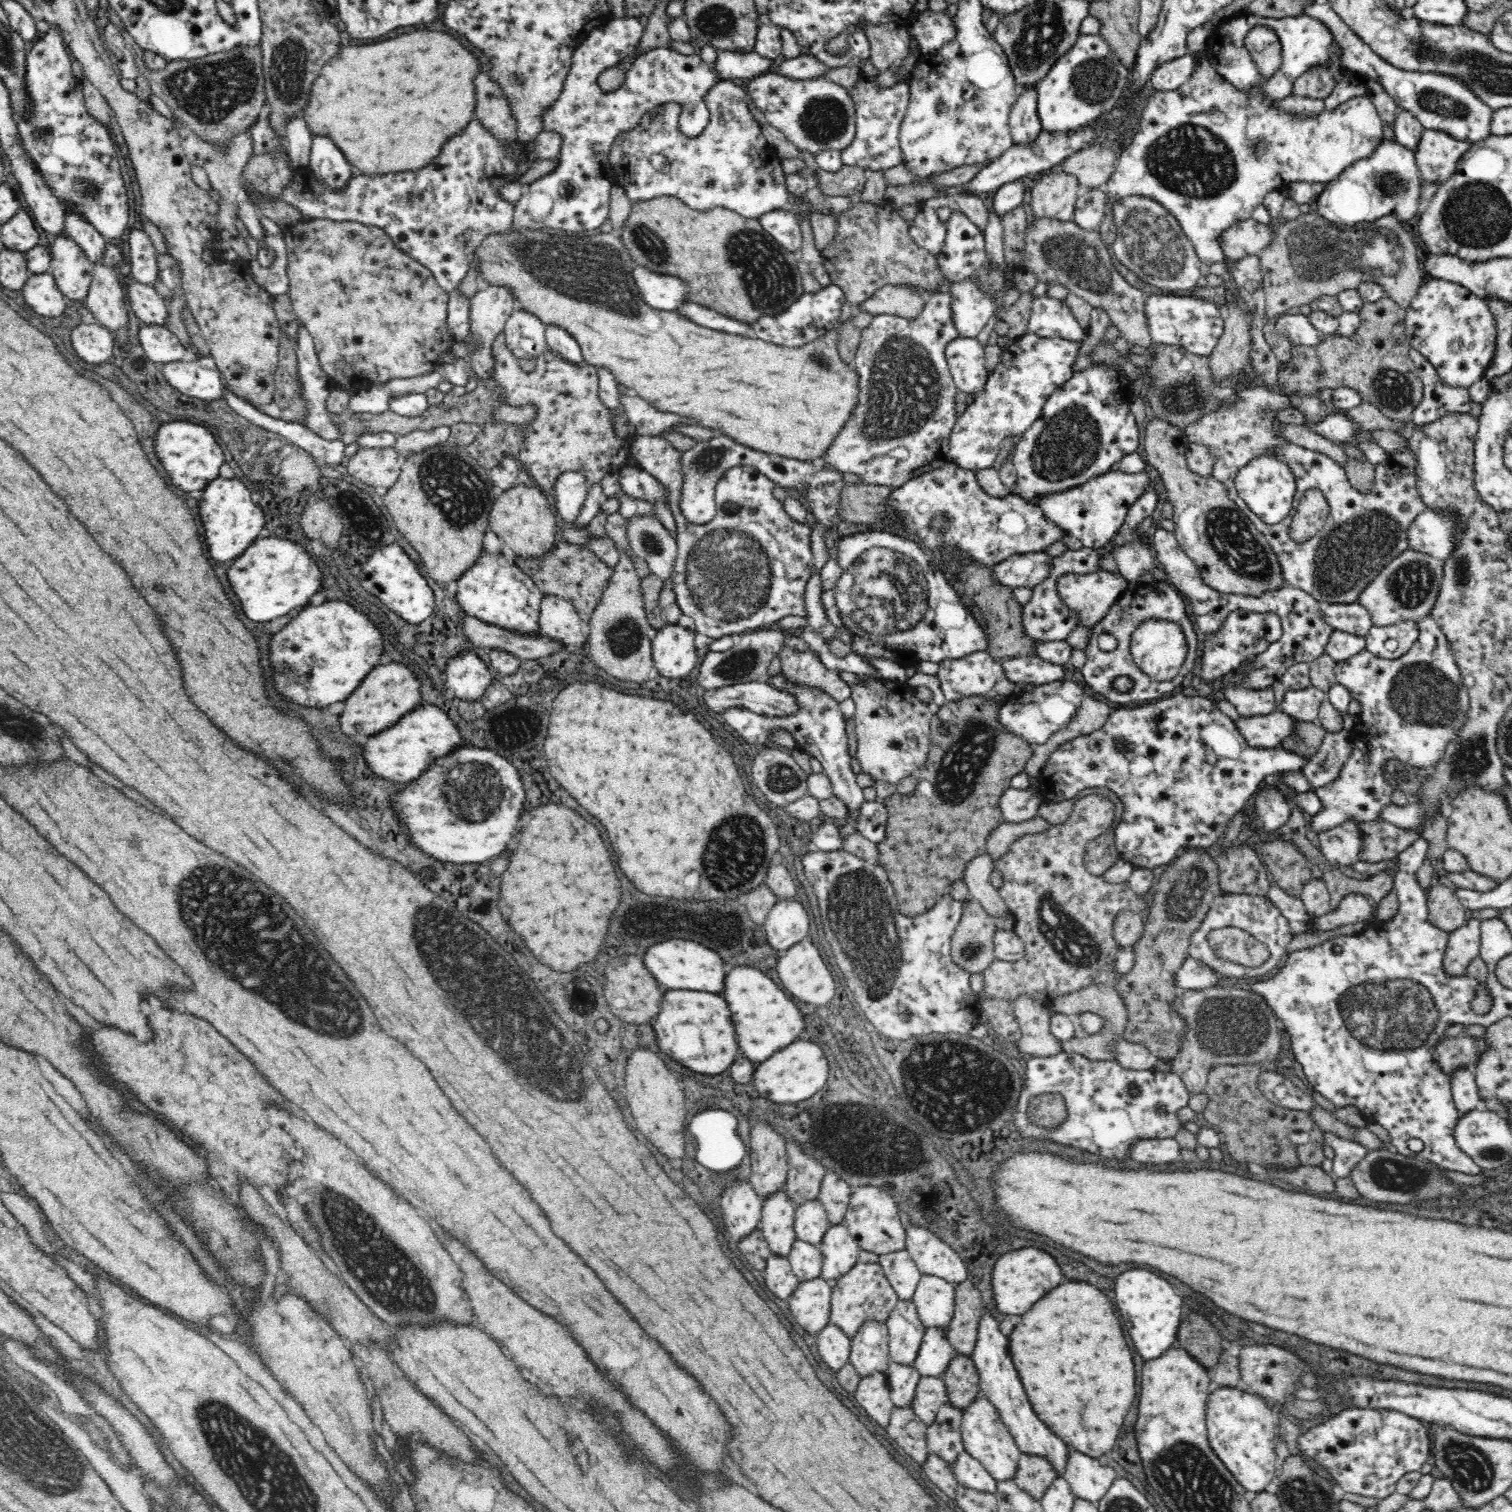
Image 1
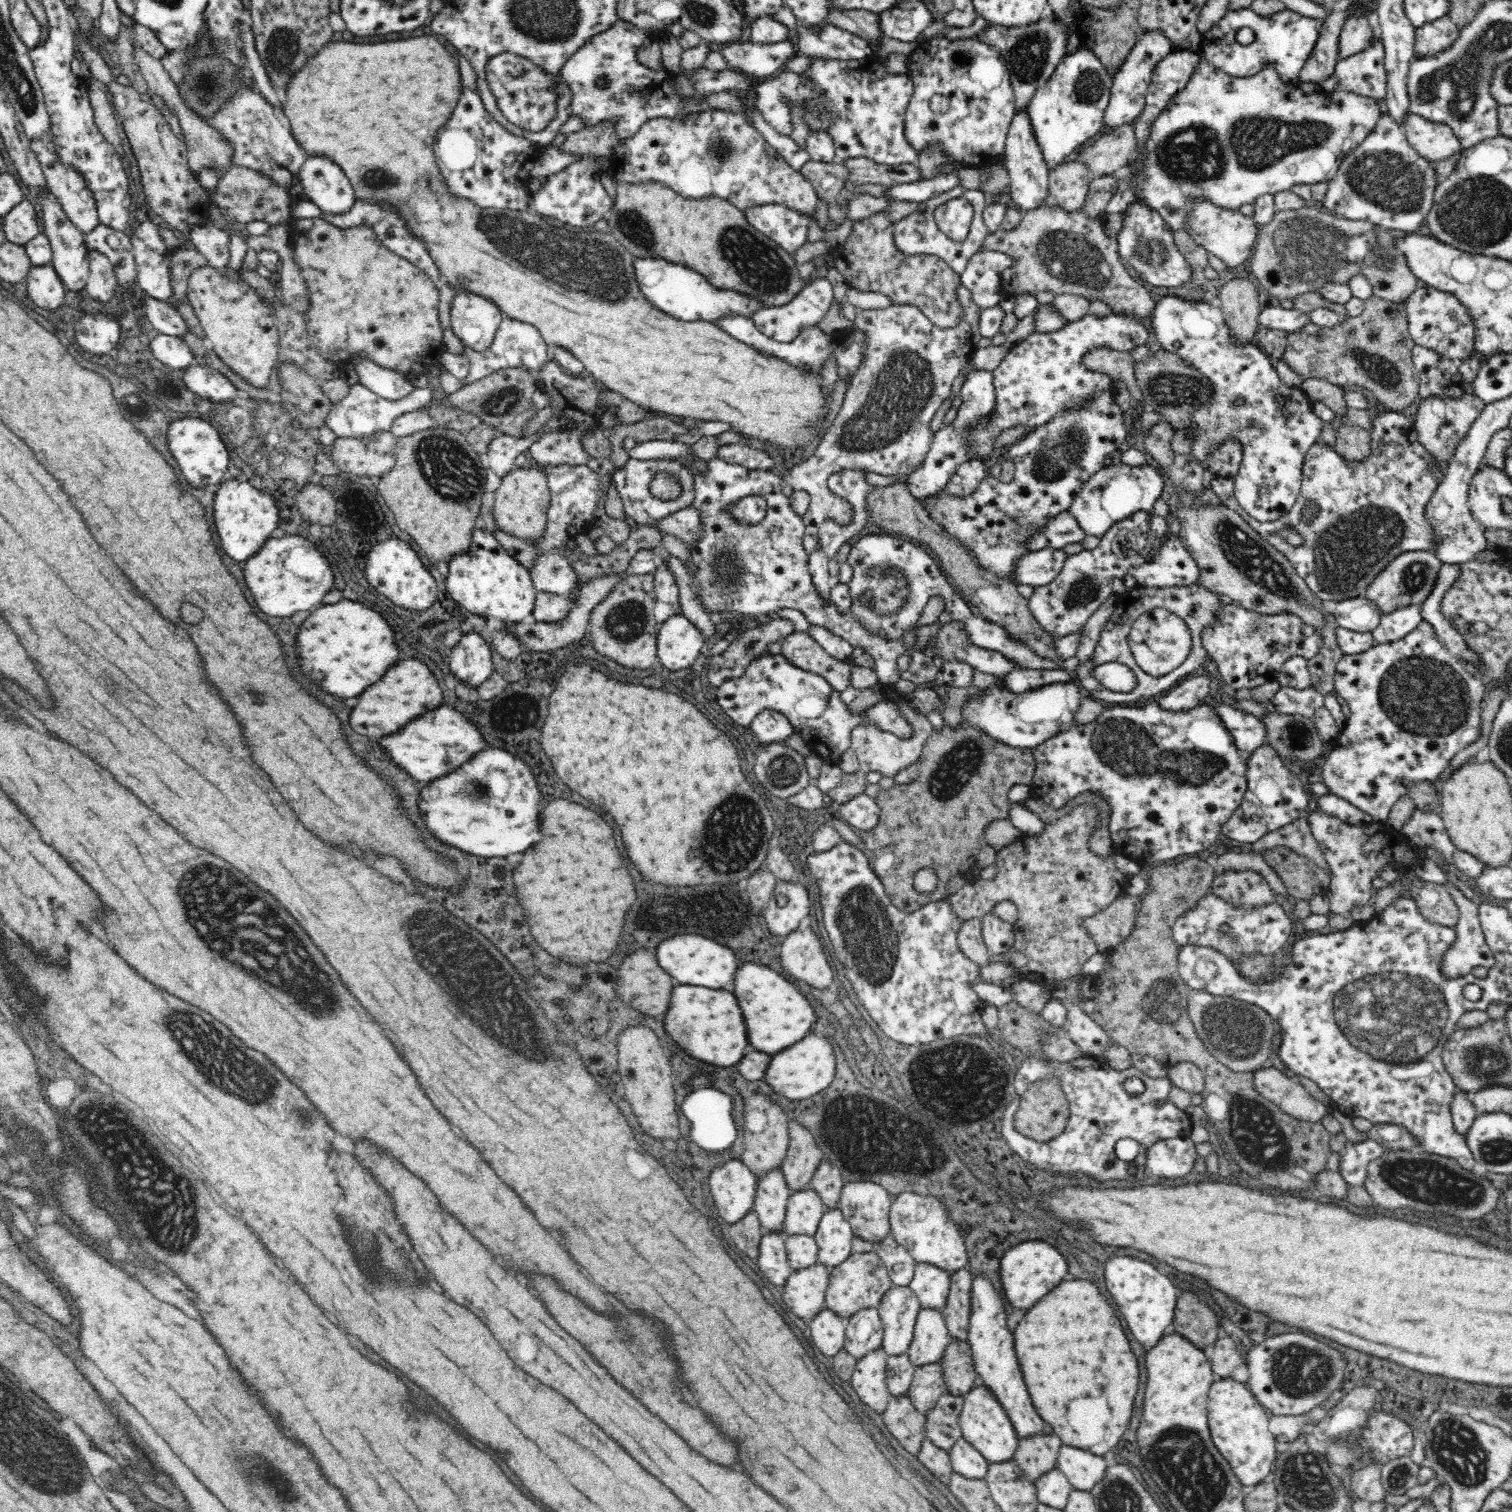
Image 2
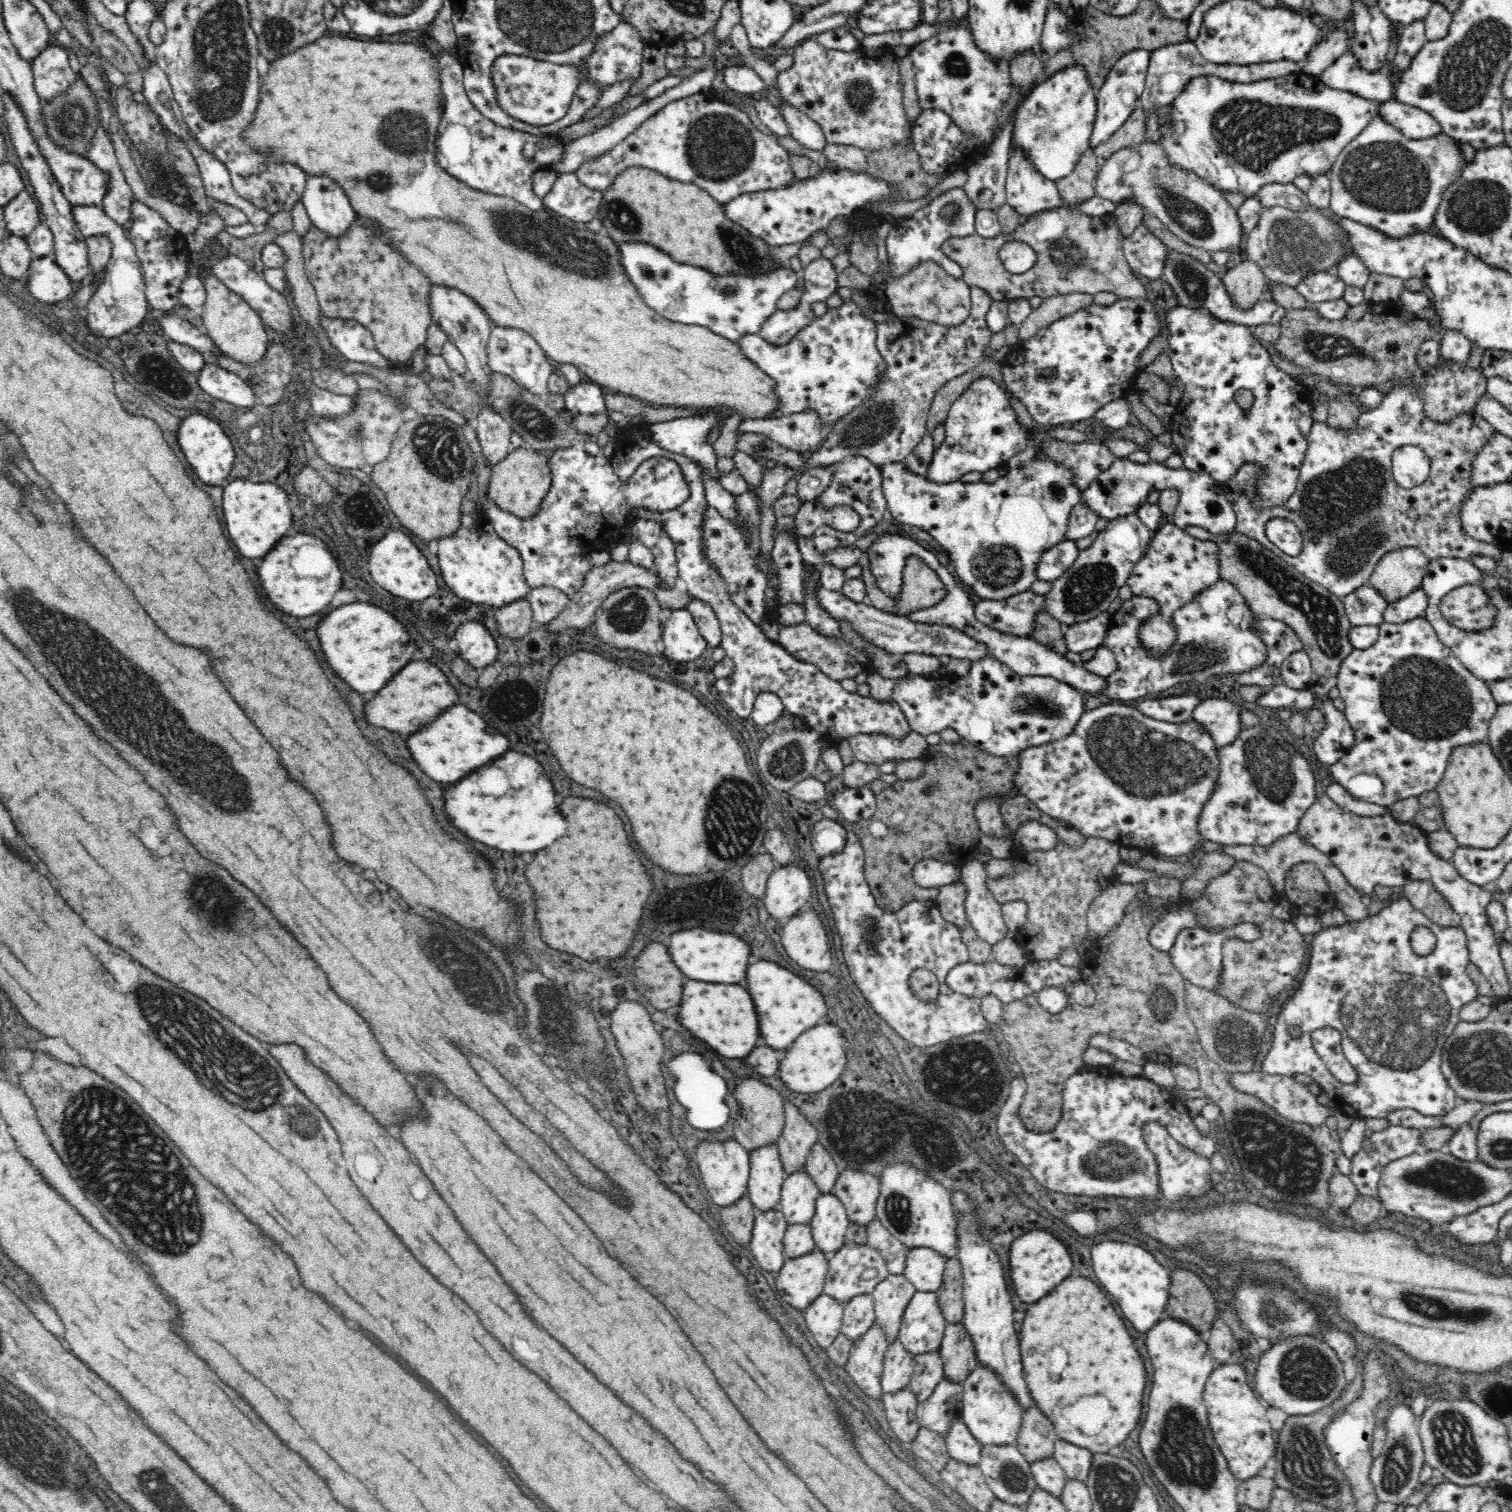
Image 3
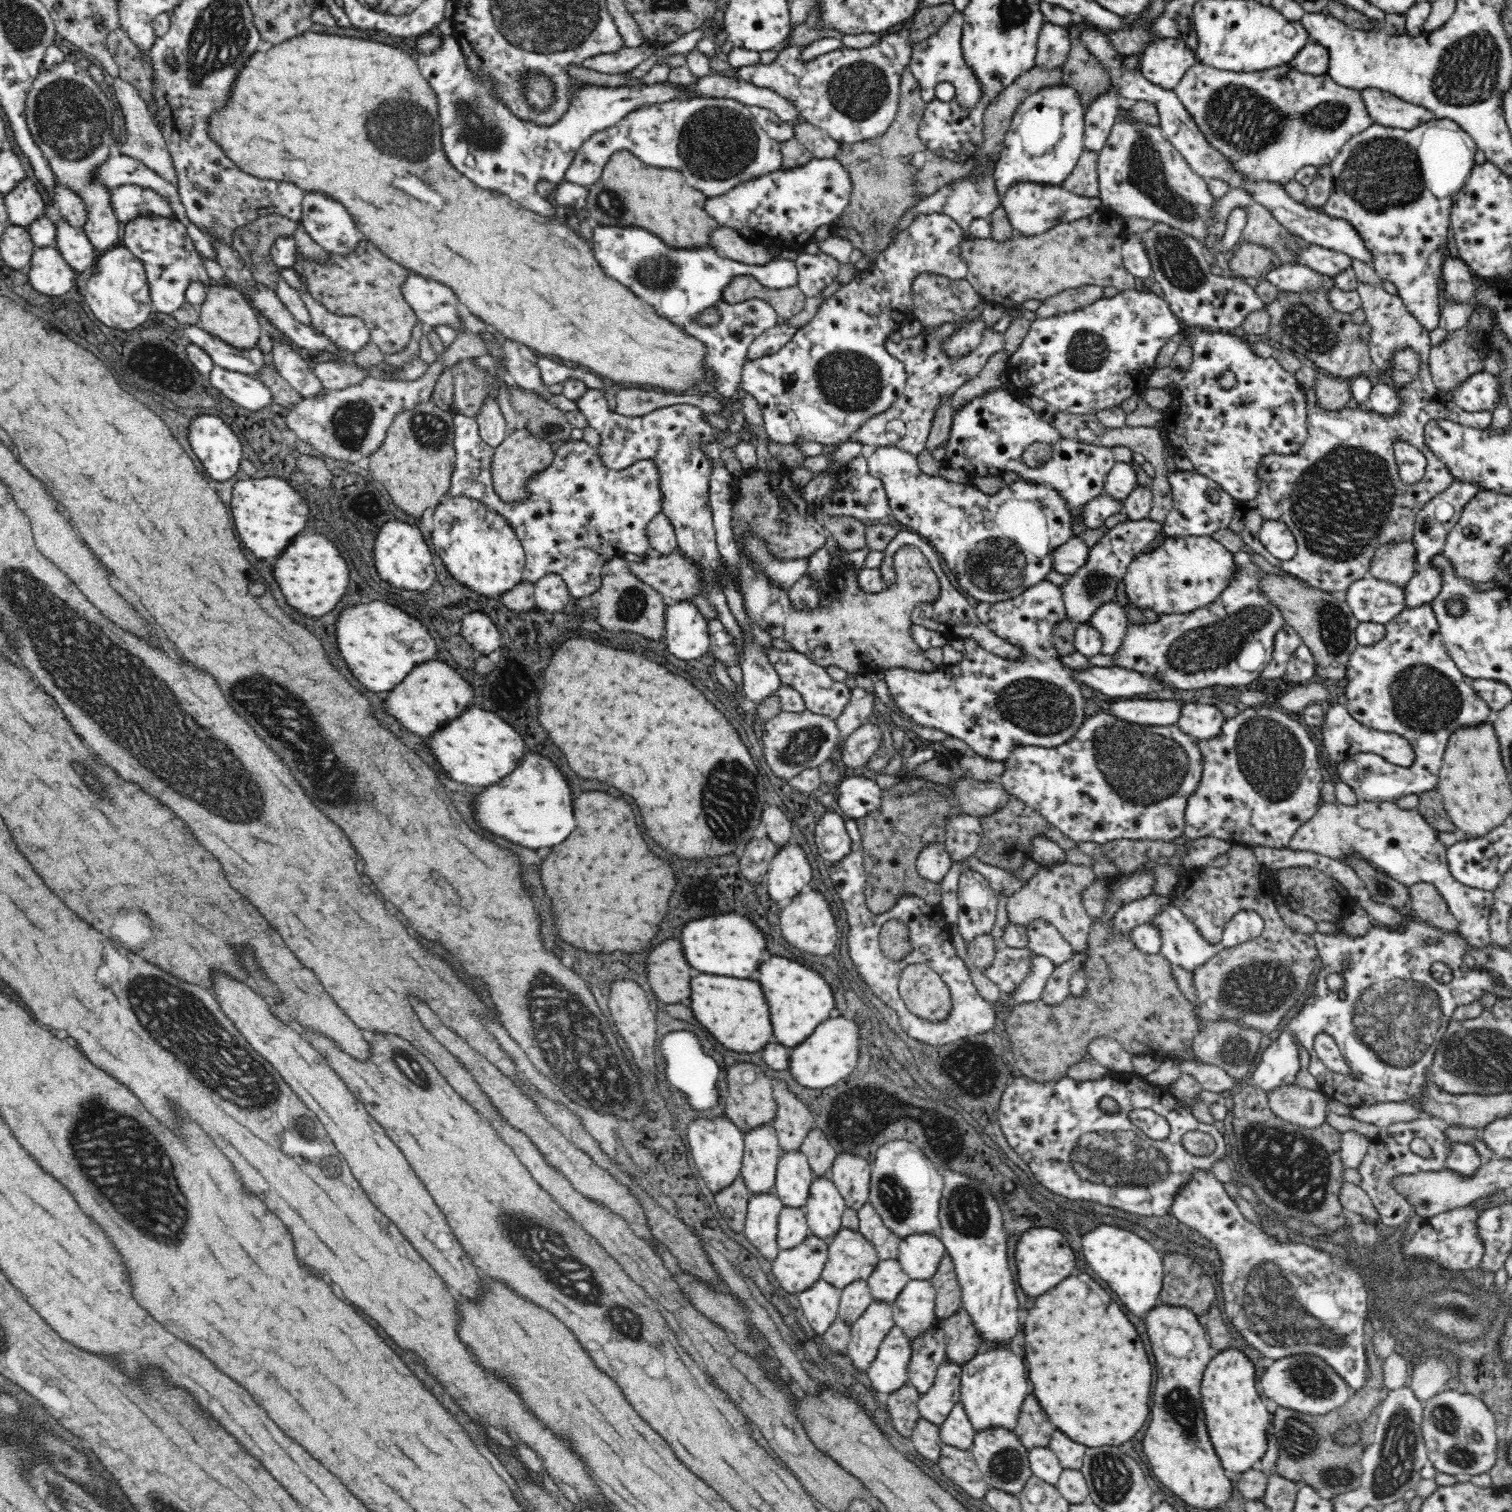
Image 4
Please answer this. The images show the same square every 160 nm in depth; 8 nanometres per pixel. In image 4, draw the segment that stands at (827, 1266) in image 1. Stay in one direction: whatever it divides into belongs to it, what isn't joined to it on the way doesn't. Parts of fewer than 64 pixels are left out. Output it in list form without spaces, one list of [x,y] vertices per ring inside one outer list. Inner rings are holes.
[[[815,1177],[804,1208],[810,1234],[830,1242],[840,1230],[842,1214],[846,1209],[844,1197],[830,1177]]]

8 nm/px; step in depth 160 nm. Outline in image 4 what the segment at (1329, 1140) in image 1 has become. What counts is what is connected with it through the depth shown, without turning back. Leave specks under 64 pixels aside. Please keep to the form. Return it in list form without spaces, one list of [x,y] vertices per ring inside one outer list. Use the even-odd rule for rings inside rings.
[[[1432,1117],[1428,1119],[1416,1119],[1412,1122],[1399,1122],[1390,1125],[1388,1128],[1380,1128],[1379,1134],[1370,1139],[1368,1150],[1358,1165],[1358,1172],[1361,1176],[1360,1187],[1366,1191],[1368,1197],[1378,1211],[1378,1218],[1386,1226],[1402,1228],[1408,1222],[1410,1214],[1410,1203],[1392,1189],[1392,1178],[1398,1174],[1414,1174],[1420,1170],[1440,1170],[1444,1168],[1444,1158],[1448,1155],[1451,1142],[1446,1139],[1444,1131],[1439,1130],[1432,1124]],[[1424,1140],[1430,1145],[1432,1154],[1430,1156],[1418,1156],[1412,1152],[1411,1142]]]

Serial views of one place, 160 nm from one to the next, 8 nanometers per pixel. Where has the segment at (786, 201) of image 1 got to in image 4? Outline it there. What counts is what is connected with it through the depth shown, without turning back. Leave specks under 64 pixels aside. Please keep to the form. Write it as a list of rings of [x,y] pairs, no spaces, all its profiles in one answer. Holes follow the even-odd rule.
[[[694,96],[642,107],[636,112],[628,113],[618,124],[595,132],[580,146],[570,168],[565,172],[565,179],[589,187],[601,179],[605,164],[611,156],[616,151],[626,150],[649,167],[680,171],[692,188],[702,191],[708,197],[726,194],[740,183],[770,175],[782,168],[783,161],[780,142],[768,136],[746,105],[736,99]]]

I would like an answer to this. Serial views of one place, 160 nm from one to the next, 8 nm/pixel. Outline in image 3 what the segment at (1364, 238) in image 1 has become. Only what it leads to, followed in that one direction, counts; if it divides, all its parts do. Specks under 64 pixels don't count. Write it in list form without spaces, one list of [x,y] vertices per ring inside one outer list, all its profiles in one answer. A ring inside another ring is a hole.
[[[1273,206],[1263,208],[1257,225],[1246,233],[1244,247],[1246,247],[1248,259],[1262,269],[1264,278],[1268,283],[1272,282],[1272,284],[1296,288],[1302,279],[1312,273],[1328,272],[1336,269],[1337,264],[1340,264],[1342,254],[1347,255],[1350,253],[1348,246],[1342,248],[1342,242],[1349,242],[1347,232],[1339,224],[1339,221],[1336,221],[1335,217],[1328,212],[1313,207],[1302,211],[1294,211],[1283,206]],[[1370,272],[1369,282],[1364,291],[1366,302],[1398,304],[1399,296],[1405,291],[1405,279]]]

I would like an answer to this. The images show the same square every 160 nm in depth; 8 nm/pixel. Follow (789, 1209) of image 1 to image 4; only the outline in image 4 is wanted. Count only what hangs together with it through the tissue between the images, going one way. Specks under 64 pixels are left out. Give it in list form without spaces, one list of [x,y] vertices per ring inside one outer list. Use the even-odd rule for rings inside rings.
[[[773,1125],[756,1127],[744,1135],[740,1176],[752,1194],[774,1192],[777,1164],[783,1152]]]

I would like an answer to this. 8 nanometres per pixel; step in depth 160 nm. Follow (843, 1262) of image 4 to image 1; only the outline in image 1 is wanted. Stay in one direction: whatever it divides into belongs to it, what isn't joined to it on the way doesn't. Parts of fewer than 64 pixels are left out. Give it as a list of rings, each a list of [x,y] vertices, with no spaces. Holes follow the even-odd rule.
[[[857,1263],[848,1275],[833,1284],[831,1300],[830,1323],[840,1328],[850,1340],[860,1332],[863,1324],[870,1321],[885,1323],[899,1302],[879,1263]]]

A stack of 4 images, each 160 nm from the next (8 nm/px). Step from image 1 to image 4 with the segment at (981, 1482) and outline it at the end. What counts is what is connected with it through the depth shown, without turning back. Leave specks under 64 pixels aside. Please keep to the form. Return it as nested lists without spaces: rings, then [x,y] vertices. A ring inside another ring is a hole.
[[[961,1401],[955,1404],[947,1419],[939,1426],[939,1433],[943,1444],[960,1450],[971,1450],[977,1432]]]

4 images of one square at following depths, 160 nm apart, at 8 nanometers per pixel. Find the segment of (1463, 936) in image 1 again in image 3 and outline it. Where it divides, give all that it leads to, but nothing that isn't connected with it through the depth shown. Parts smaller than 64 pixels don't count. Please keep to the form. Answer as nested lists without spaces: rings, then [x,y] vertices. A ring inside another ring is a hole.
[[[1324,795],[1302,816],[1298,833],[1308,843],[1326,854],[1342,875],[1362,896],[1370,896],[1376,886],[1402,886],[1410,880],[1429,880],[1461,916],[1460,928],[1467,937],[1469,962],[1478,966],[1496,994],[1507,995],[1510,981],[1500,954],[1500,947],[1488,925],[1486,906],[1490,891],[1460,877],[1451,862],[1440,860],[1428,847],[1427,834],[1414,823],[1401,824],[1390,813],[1377,818],[1356,816],[1340,808]]]

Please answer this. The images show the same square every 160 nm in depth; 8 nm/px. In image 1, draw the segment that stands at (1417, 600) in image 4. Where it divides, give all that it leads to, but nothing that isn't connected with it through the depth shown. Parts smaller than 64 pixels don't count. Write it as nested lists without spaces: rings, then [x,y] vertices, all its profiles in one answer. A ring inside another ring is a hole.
[[[1413,620],[1385,627],[1372,625],[1364,637],[1364,649],[1379,659],[1396,660],[1412,648],[1418,636],[1418,625]]]

